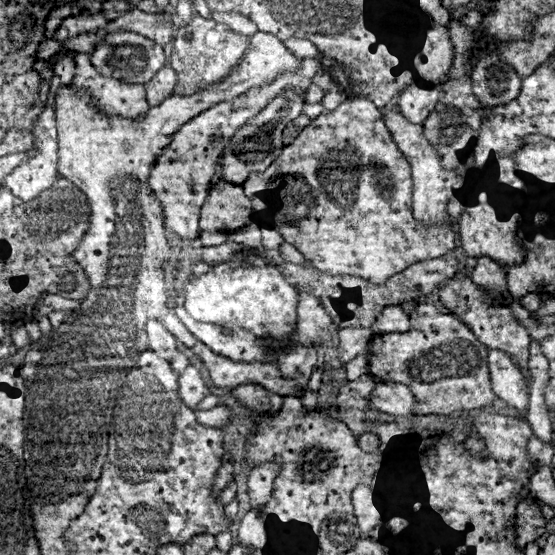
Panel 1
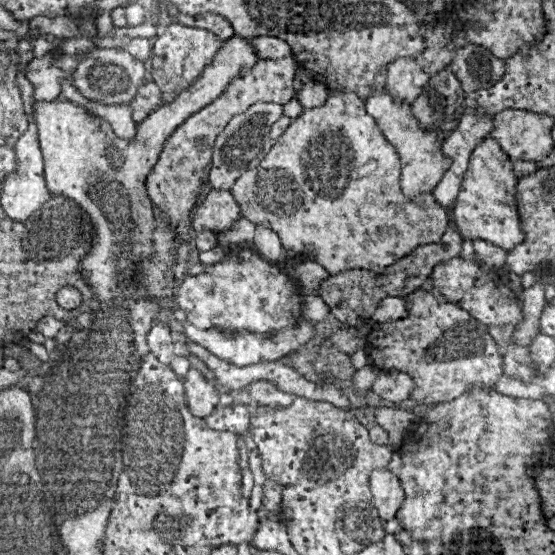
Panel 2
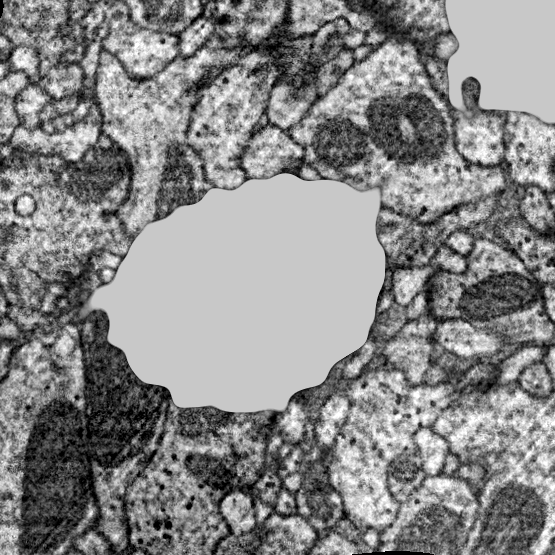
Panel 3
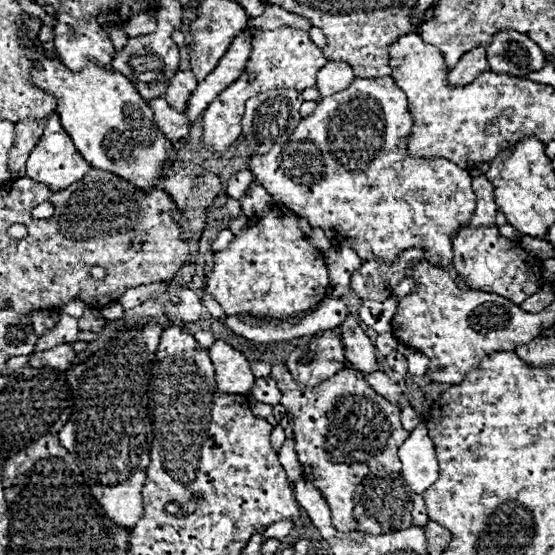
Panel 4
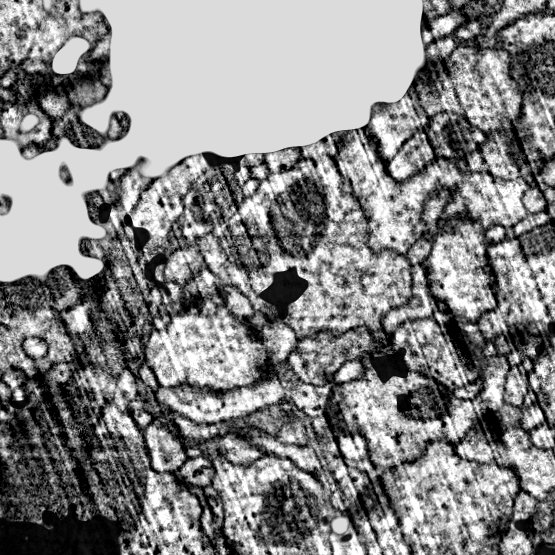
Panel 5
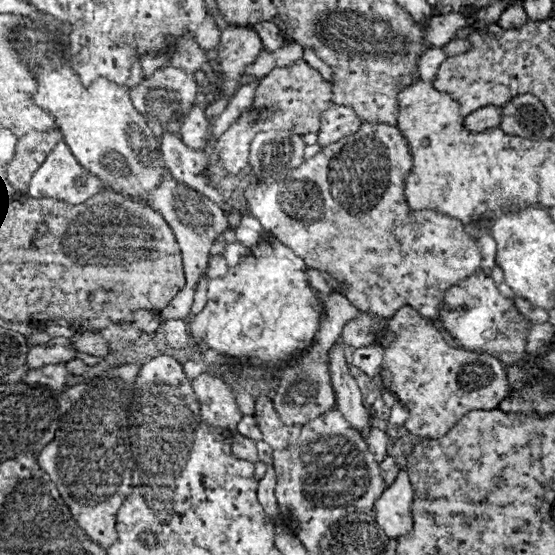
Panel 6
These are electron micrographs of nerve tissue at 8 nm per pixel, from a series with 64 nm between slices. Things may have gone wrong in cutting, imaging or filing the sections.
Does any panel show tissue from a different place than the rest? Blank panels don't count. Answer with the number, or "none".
none

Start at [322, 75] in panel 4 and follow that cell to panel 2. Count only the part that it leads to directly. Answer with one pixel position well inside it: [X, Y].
[313, 95]

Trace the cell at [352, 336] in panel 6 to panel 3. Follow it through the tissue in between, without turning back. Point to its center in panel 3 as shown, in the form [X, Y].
[411, 244]

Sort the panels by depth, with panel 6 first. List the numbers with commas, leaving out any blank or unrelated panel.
6, 4, 5, 2, 1, 3

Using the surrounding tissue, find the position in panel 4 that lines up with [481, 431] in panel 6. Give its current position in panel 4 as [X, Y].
[497, 374]

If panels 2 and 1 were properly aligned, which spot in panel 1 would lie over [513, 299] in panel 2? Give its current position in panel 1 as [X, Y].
[512, 320]

